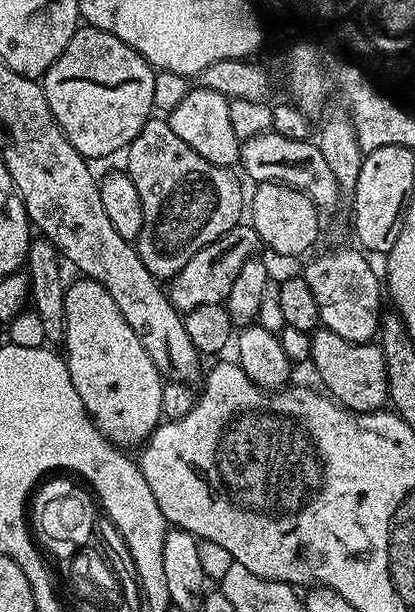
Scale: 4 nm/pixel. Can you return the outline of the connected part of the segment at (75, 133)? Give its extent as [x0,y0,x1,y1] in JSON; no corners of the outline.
[43,24,157,160]

